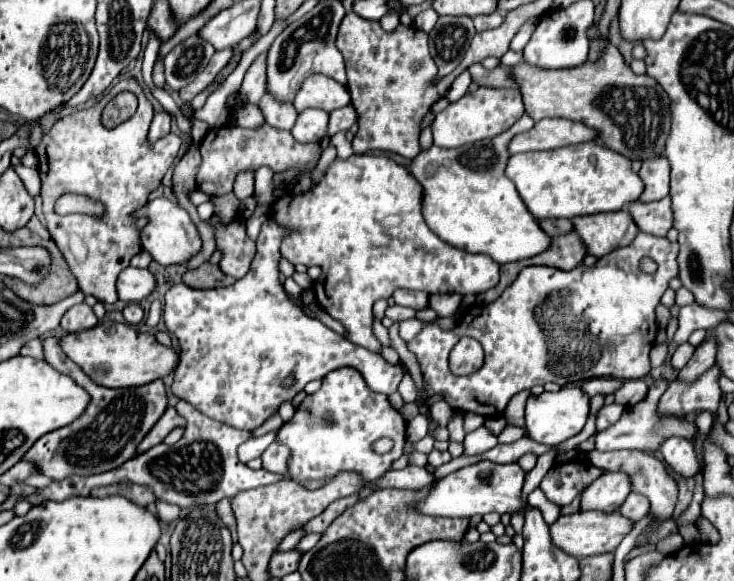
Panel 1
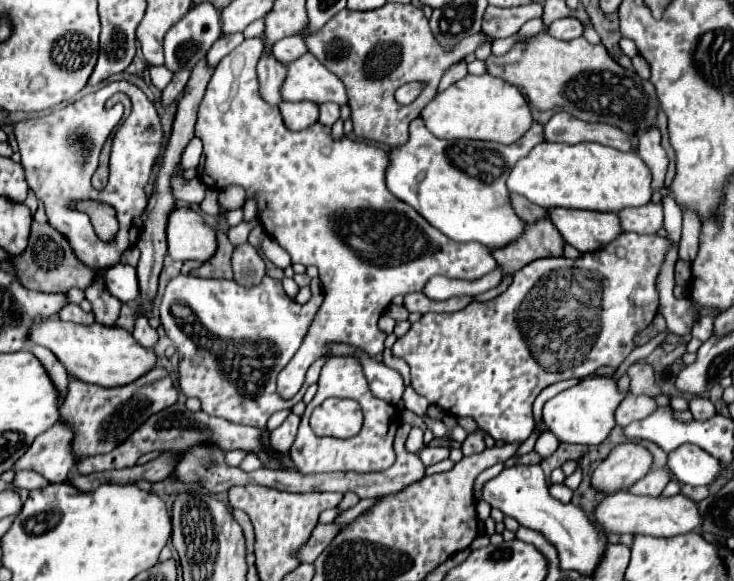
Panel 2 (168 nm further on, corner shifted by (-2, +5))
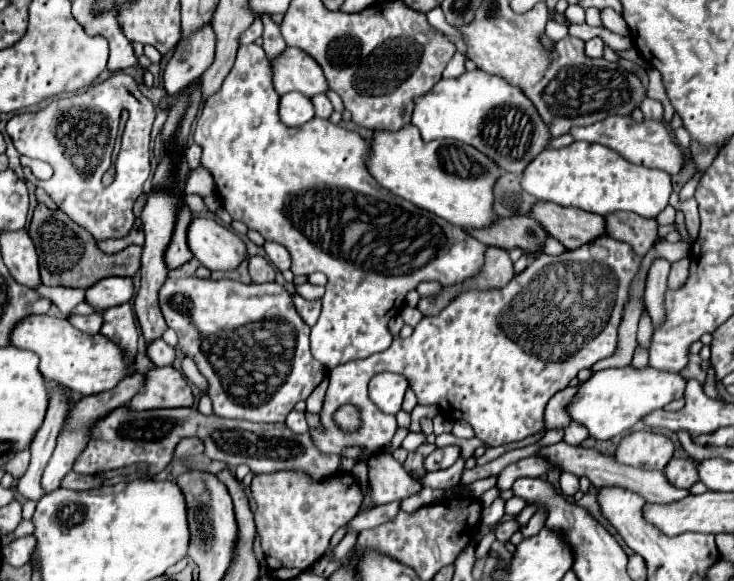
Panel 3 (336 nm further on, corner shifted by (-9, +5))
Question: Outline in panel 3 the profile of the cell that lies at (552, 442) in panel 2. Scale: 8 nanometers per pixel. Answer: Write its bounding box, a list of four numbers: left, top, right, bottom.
[564,420,588,446]

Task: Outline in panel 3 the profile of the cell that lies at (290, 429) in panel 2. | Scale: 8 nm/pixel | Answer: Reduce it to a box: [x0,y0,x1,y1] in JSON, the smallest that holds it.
[286,410,308,434]

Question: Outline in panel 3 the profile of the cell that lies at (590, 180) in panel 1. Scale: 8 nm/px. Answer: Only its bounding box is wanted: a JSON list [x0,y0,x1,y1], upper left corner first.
[522,142,672,218]

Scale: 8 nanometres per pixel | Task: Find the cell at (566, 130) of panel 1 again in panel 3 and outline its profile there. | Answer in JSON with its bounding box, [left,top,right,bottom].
[570,116,686,174]

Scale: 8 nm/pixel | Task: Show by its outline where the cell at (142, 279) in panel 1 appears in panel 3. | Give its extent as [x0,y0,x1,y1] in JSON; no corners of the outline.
[84,276,134,312]

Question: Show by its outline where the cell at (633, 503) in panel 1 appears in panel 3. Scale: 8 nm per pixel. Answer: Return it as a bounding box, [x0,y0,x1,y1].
[664,458,700,488]

